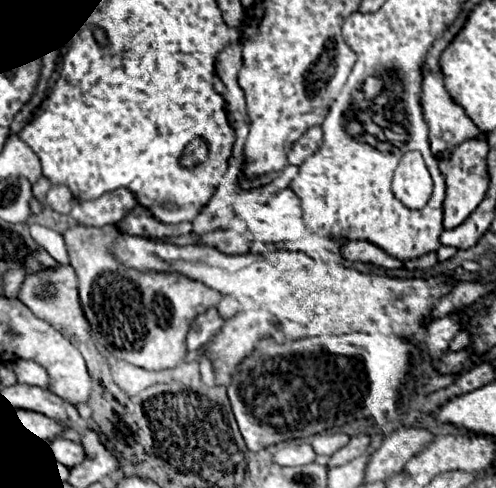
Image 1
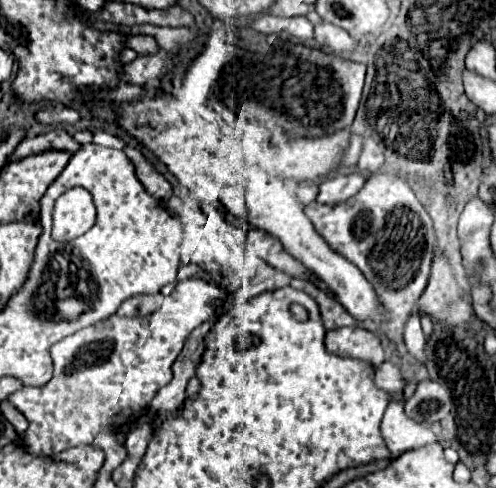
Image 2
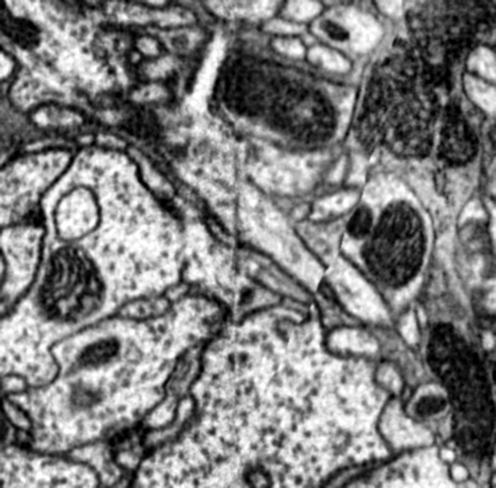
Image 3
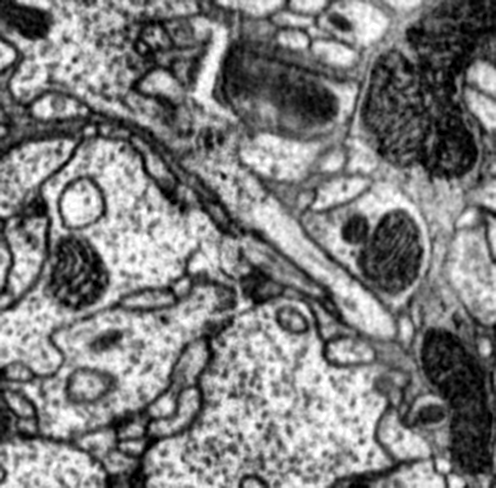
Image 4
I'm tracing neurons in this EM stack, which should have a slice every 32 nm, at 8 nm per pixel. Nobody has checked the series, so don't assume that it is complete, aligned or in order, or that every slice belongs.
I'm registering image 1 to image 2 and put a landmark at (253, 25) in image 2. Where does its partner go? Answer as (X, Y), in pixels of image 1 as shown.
(365, 440)

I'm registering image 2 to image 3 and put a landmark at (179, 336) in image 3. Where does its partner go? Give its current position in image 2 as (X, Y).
(187, 317)

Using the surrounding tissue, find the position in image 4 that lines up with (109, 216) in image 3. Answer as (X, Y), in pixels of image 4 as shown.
(112, 206)

